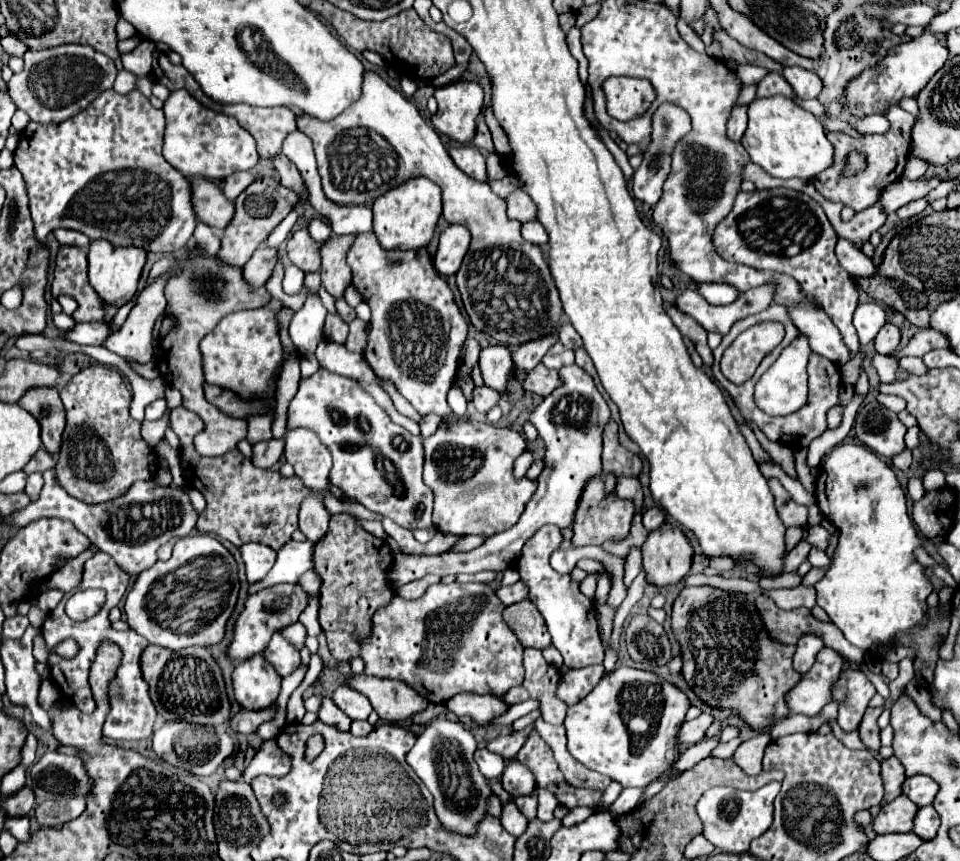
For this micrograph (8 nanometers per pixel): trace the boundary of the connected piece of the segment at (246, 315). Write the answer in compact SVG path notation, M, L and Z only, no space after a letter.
M272 300L260 310L242 310L222 318L218 326L200 342L206 382L238 392L242 398L252 398L254 394L274 396L274 372L282 362L282 344L276 322L280 308L282 304L278 300Z

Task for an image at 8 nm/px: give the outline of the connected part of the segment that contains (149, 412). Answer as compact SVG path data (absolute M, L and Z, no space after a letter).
M154 400L152 404L146 406L146 420L158 420L158 418L162 418L164 410L166 410L166 402L164 400Z

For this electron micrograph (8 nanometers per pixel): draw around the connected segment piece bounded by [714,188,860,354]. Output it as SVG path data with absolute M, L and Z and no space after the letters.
M788 188L754 192L740 190L732 212L714 230L714 246L724 260L792 276L800 284L802 294L828 314L840 330L848 350L858 354L860 342L852 324L852 314L858 306L858 292L848 272L836 260L836 240L838 236L822 206L808 194Z

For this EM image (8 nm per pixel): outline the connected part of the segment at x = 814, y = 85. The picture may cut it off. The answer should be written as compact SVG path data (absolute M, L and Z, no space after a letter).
M792 66L792 68L784 68L782 76L788 80L788 84L794 88L794 92L800 98L816 98L822 90L822 82L816 72Z

